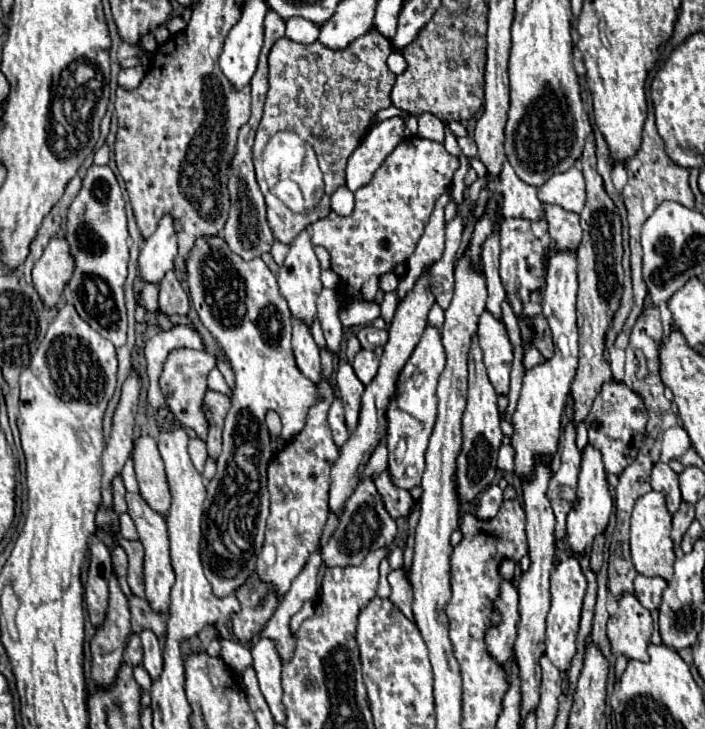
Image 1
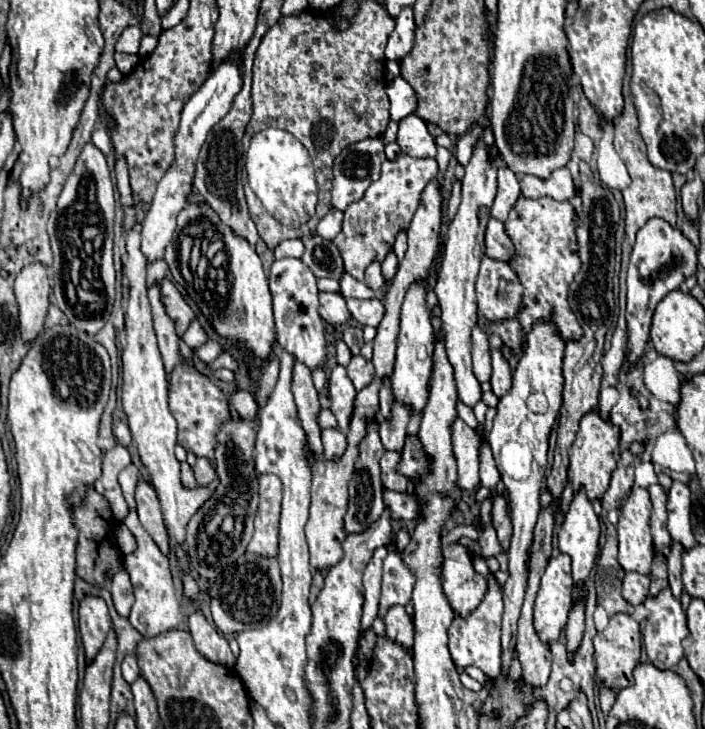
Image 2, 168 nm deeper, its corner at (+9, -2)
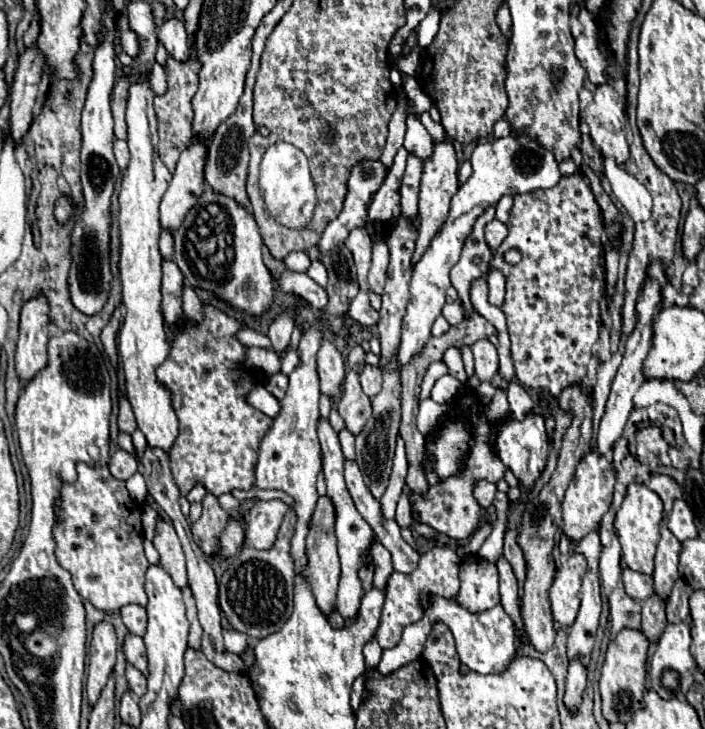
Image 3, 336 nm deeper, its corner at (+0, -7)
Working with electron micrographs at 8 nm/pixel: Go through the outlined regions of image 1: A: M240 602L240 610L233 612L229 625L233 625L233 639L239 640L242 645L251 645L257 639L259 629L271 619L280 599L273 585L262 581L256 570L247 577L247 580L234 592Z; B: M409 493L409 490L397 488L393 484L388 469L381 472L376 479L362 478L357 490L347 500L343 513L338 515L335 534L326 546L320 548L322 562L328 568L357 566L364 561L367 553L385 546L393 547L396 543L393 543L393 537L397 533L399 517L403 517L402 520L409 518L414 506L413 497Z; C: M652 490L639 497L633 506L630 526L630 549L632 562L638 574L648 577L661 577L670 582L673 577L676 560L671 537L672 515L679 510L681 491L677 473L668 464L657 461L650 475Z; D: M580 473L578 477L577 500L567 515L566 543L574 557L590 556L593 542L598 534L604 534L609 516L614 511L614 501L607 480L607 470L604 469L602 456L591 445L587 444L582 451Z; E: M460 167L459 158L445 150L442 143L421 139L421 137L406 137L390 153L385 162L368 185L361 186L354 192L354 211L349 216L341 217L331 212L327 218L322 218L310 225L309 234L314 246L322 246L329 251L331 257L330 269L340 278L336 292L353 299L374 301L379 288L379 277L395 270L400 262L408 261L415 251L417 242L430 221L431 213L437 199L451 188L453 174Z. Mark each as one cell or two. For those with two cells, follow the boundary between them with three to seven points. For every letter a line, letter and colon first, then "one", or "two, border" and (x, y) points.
A: one
B: two, border (375, 479), (374, 485), (382, 503), (388, 513), (398, 521)
C: two, border (652, 490), (657, 490), (662, 494), (665, 499), (666, 510), (671, 515)
D: one
E: one

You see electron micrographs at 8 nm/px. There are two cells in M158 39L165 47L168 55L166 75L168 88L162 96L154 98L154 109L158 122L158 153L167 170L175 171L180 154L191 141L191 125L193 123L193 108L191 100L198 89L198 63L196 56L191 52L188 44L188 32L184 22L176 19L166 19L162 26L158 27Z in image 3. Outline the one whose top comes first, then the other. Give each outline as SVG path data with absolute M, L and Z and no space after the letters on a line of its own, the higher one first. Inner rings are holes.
M176 18L166 19L162 26L158 27L158 39L165 47L168 57L177 63L187 62L193 54L184 22Z
M194 54L184 63L177 63L176 60L168 57L166 65L167 92L162 96L156 95L154 98L154 109L158 122L158 153L170 172L175 171L180 154L184 152L191 141L191 125L194 117L191 100L198 89L198 68L200 68L200 63Z

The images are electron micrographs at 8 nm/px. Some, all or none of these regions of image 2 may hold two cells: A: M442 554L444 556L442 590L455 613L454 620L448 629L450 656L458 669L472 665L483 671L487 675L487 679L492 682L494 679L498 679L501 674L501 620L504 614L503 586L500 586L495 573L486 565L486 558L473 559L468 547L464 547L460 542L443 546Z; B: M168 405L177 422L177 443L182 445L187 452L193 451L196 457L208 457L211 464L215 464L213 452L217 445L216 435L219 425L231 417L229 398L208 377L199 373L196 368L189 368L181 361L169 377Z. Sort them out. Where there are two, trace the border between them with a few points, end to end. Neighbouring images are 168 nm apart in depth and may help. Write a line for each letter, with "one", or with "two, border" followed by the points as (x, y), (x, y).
A: two, border (473, 559), (472, 563), (486, 579), (486, 590), (474, 610), (464, 618), (455, 616)
B: one

